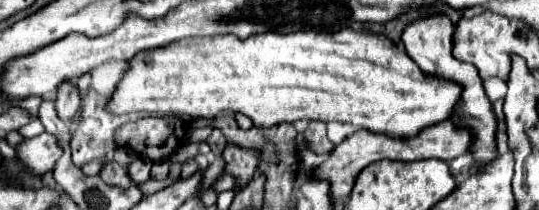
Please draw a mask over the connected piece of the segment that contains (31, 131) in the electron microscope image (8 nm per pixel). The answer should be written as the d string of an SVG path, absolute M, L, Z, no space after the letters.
M33 119L33 121L27 123L25 127L21 127L19 133L21 133L25 139L27 139L27 137L37 137L37 135L43 133L43 123L39 123L37 119Z

